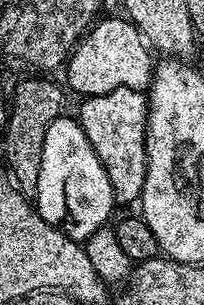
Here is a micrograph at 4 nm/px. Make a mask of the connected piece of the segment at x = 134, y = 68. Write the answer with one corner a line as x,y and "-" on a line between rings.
102,17
70,53
63,70
70,91
73,89
80,96
115,92
115,88
148,91
155,69
154,63
149,63
150,47
128,17
120,17

